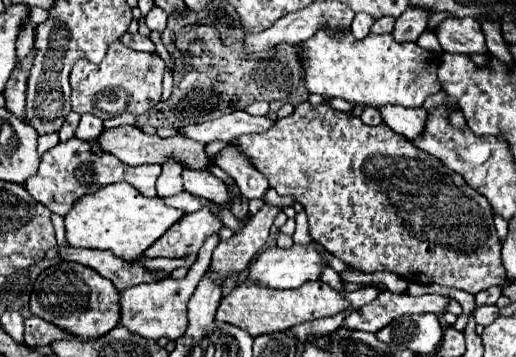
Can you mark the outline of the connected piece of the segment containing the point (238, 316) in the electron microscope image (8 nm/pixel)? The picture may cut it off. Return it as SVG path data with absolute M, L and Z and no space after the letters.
M245 278L229 294L225 294L221 298L215 320L239 326L255 338L255 336L261 336L261 334L271 334L271 332L277 332L277 330L293 328L293 326L297 326L301 322L307 322L307 320L333 316L337 312L343 312L345 308L349 308L349 302L341 294L331 290L321 280L307 282L299 288L275 290L275 288L267 288L263 284L255 284L253 280Z

